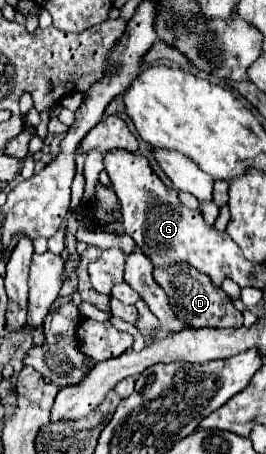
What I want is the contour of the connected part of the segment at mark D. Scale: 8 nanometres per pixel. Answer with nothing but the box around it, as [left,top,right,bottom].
[153,265,243,329]

